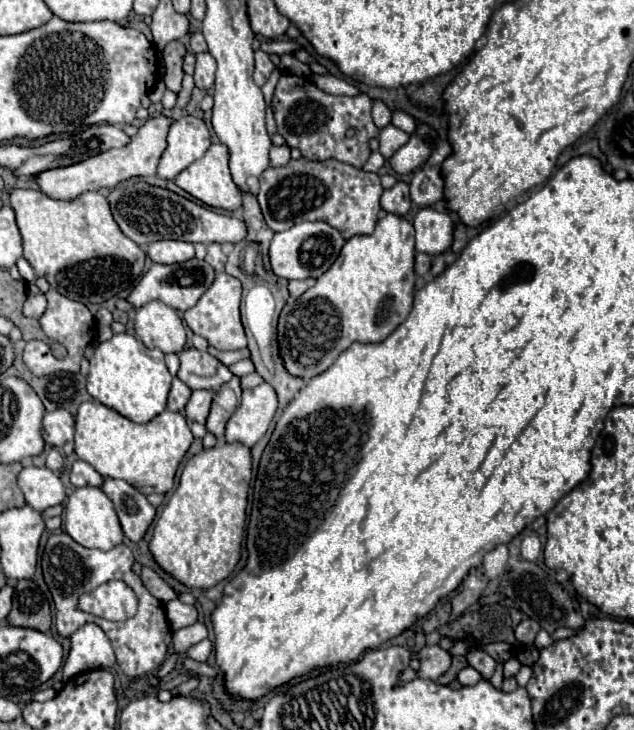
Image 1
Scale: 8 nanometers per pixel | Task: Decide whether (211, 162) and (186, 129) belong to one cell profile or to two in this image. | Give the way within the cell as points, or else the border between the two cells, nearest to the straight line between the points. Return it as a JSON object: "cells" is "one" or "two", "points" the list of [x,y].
{"cells":"two","points":[[175,181],[175,178],[185,168],[188,168],[193,162],[200,160],[212,144]]}

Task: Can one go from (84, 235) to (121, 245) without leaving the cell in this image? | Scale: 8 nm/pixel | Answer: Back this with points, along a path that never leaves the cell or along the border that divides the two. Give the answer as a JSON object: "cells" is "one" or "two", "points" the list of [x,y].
{"cells":"one","points":[[103,251]]}

